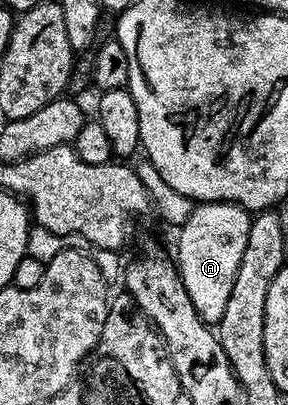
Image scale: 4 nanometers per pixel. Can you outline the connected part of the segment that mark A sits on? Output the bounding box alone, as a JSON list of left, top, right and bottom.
[174,202,251,326]

